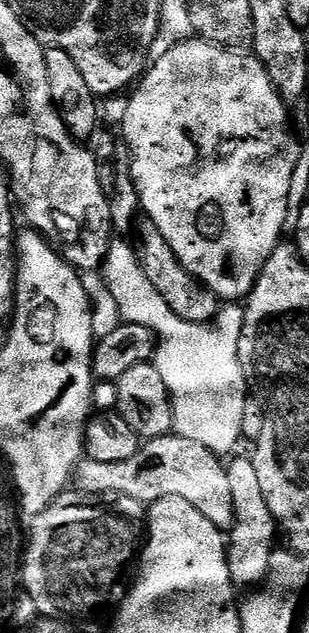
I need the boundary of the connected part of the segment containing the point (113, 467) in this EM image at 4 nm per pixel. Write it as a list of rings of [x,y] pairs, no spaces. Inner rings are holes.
[[[188,433],[176,434],[158,435],[141,442],[136,457],[123,462],[107,463],[81,458],[74,472],[75,490],[82,495],[101,497],[113,493],[124,497],[145,495],[148,501],[162,499],[165,495],[181,495],[183,499],[189,499],[197,507],[207,508],[212,513],[217,513],[224,506],[227,508],[231,504],[232,493],[228,468],[223,462],[220,464],[221,456],[203,438]]]

